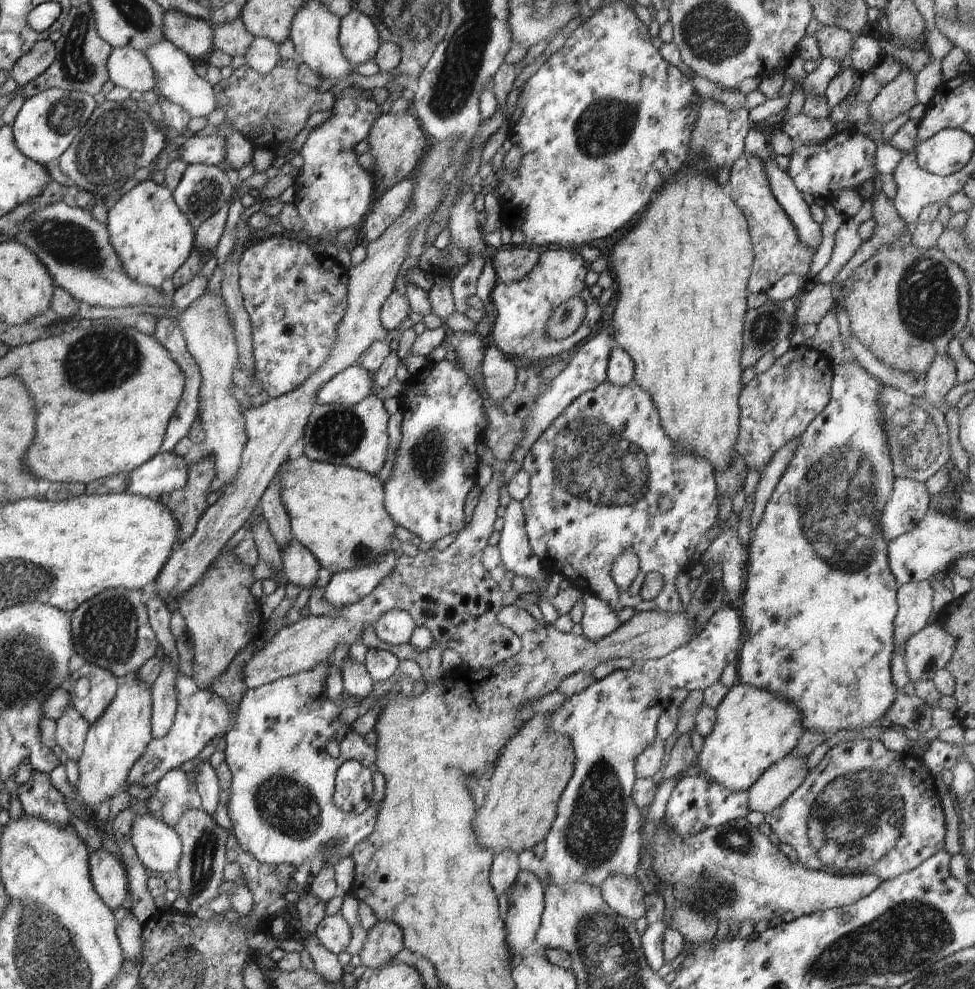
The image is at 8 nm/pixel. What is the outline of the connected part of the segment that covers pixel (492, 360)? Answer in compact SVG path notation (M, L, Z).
M488 343L483 360L483 386L499 403L514 390L518 367L496 345Z

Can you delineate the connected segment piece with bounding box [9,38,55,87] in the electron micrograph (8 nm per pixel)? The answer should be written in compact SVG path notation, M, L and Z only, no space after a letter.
M49 38L36 42L30 52L23 54L18 62L9 70L12 77L19 86L24 86L41 75L54 62L55 43Z

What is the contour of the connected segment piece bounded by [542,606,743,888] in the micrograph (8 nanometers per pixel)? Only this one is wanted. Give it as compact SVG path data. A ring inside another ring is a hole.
M730 606L718 609L705 627L685 645L659 659L635 661L629 670L615 670L603 679L594 681L586 690L571 696L560 708L552 712L549 729L570 737L575 750L572 778L568 781L557 804L557 815L550 832L544 839L543 859L549 878L558 886L571 882L588 883L599 887L608 875L634 876L643 855L640 827L642 816L631 792L637 779L637 756L657 737L657 722L662 710L671 704L670 693L676 689L705 691L715 685L723 670L736 662L742 643L741 616Z

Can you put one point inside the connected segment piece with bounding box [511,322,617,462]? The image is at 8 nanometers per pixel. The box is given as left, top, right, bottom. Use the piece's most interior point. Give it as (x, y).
(587, 369)

